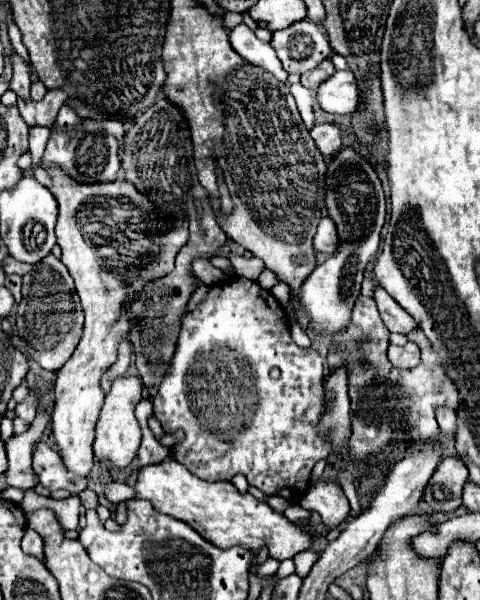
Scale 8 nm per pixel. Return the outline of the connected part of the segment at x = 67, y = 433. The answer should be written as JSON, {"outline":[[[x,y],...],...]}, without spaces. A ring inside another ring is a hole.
{"outline":[[[32,164],[32,168],[34,168],[34,178],[54,194],[54,198],[60,206],[58,224],[56,224],[58,246],[62,248],[60,260],[68,268],[70,276],[74,278],[76,292],[82,300],[82,308],[86,314],[82,340],[76,346],[70,360],[56,374],[54,408],[52,408],[52,434],[54,434],[54,440],[58,444],[60,456],[62,456],[68,472],[78,474],[78,476],[88,476],[94,466],[94,452],[92,452],[94,426],[96,426],[102,402],[104,402],[104,392],[100,388],[100,376],[116,360],[116,346],[120,340],[126,338],[128,328],[130,328],[128,316],[122,308],[126,302],[136,298],[134,292],[140,292],[144,284],[172,272],[174,256],[188,240],[188,222],[184,222],[180,228],[174,228],[162,214],[156,212],[152,202],[146,196],[140,196],[140,192],[128,182],[114,180],[114,182],[106,182],[106,184],[84,186],[84,184],[76,184],[72,178],[68,178],[64,172],[60,172],[60,168],[56,168],[56,166],[46,168],[42,164],[36,164],[36,166]],[[88,212],[90,214],[98,212],[98,232],[90,232],[86,228],[92,222],[86,216]]]}

